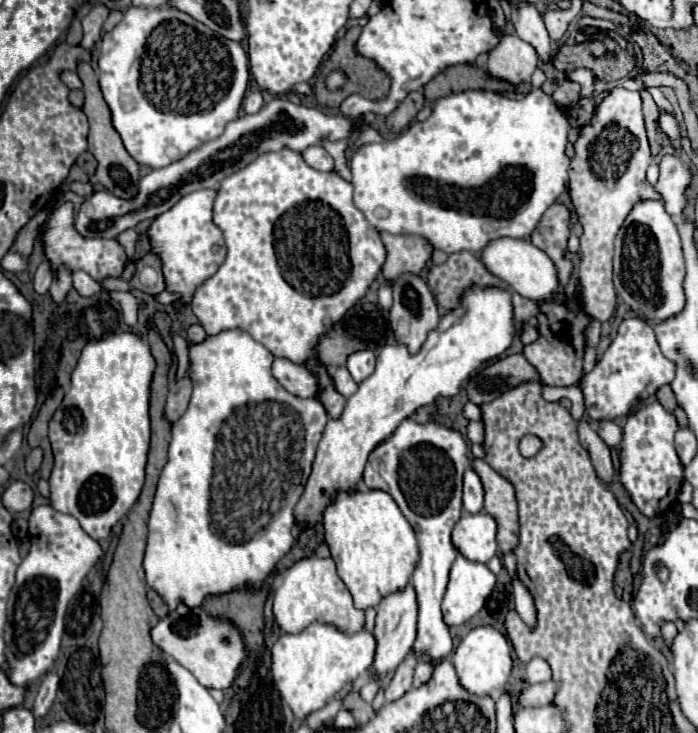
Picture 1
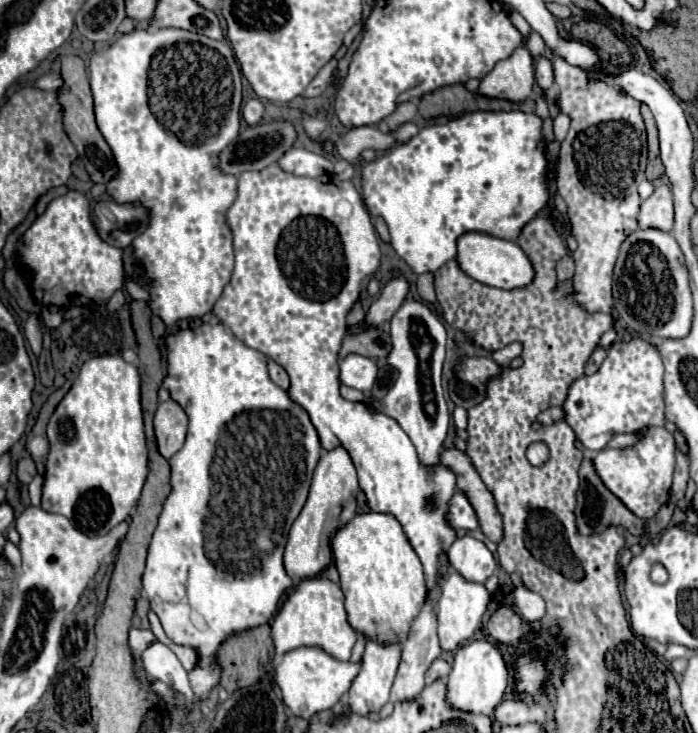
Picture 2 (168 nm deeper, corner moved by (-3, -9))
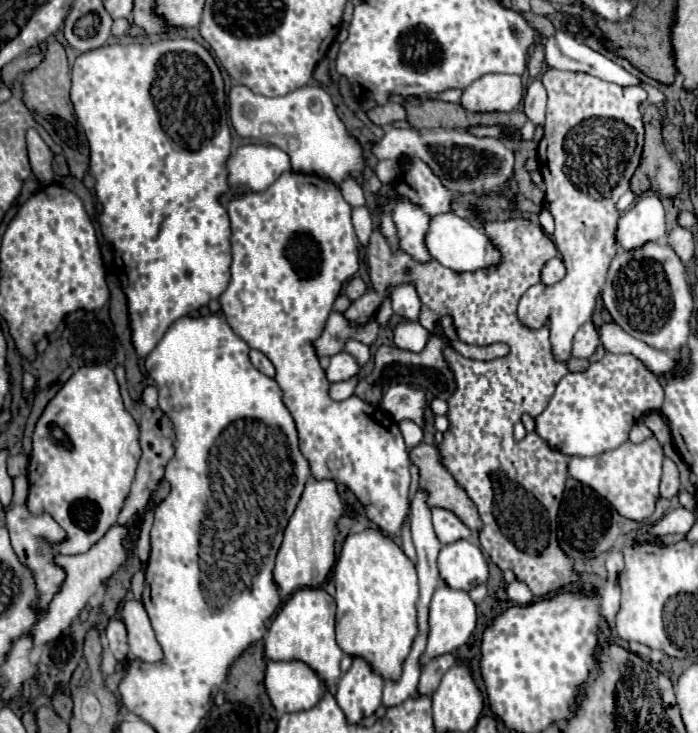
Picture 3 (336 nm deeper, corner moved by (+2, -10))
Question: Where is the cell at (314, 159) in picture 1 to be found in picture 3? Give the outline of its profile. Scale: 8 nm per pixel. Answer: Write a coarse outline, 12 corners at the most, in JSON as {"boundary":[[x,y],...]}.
{"boundary":[[248,144],[228,160],[232,186],[266,190],[290,156]]}

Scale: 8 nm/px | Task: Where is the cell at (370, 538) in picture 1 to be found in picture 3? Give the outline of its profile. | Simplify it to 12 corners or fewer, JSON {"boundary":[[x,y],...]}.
{"boundary":[[376,528],[334,564],[336,640],[398,678],[416,566]]}

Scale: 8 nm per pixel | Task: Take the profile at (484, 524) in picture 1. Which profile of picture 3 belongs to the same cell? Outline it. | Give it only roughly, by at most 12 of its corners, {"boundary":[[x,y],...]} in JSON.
{"boundary":[[468,540],[442,546],[442,580],[470,590],[488,580],[482,550]]}

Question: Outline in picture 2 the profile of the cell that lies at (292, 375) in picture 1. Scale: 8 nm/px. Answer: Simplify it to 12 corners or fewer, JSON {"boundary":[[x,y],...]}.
{"boundary":[[267,361],[269,377],[281,389],[289,389],[289,375],[275,361]]}

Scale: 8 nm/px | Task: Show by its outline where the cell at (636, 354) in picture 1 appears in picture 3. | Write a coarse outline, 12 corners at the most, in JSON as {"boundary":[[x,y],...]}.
{"boundary":[[632,354],[568,372],[536,432],[598,456],[658,412],[662,384]]}

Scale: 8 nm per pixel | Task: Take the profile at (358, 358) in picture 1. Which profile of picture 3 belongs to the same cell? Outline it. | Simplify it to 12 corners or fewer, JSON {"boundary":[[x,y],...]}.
{"boundary":[[348,352],[334,354],[326,366],[330,382],[360,374],[360,364]]}

